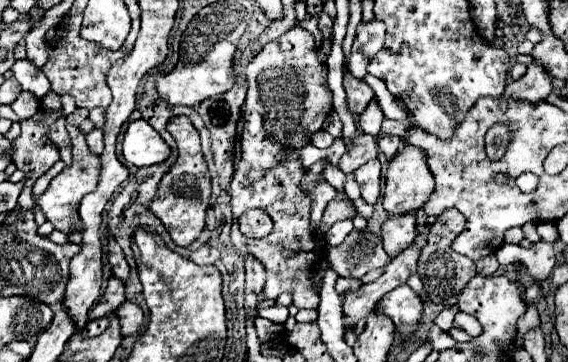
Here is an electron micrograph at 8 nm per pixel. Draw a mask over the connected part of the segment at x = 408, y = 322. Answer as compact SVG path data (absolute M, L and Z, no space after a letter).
M405 283L389 291L389 295L383 295L377 307L393 319L399 339L407 339L417 329L423 317L421 297Z

